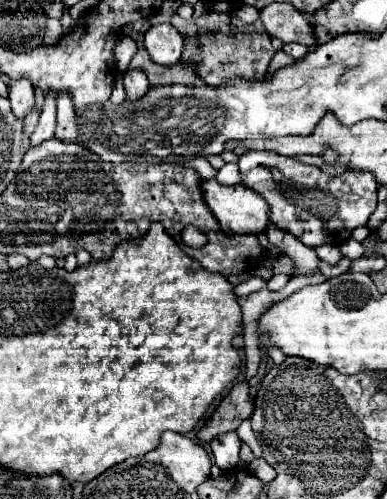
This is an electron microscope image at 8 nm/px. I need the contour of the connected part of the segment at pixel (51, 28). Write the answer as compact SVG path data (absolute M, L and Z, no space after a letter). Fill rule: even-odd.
M48 20L46 24L46 34L44 34L44 44L58 44L64 36L64 28L58 20Z

